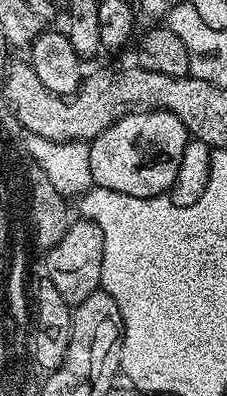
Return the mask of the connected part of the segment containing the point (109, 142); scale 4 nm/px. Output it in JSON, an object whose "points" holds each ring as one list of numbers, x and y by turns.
{"points":[[145,108,140,112,122,115,98,137,89,142,91,176,94,186,102,186,111,192,123,192,136,198,155,198,172,191,173,181,179,172,179,160,183,160,183,148,191,141,191,135,179,116,164,108]]}

